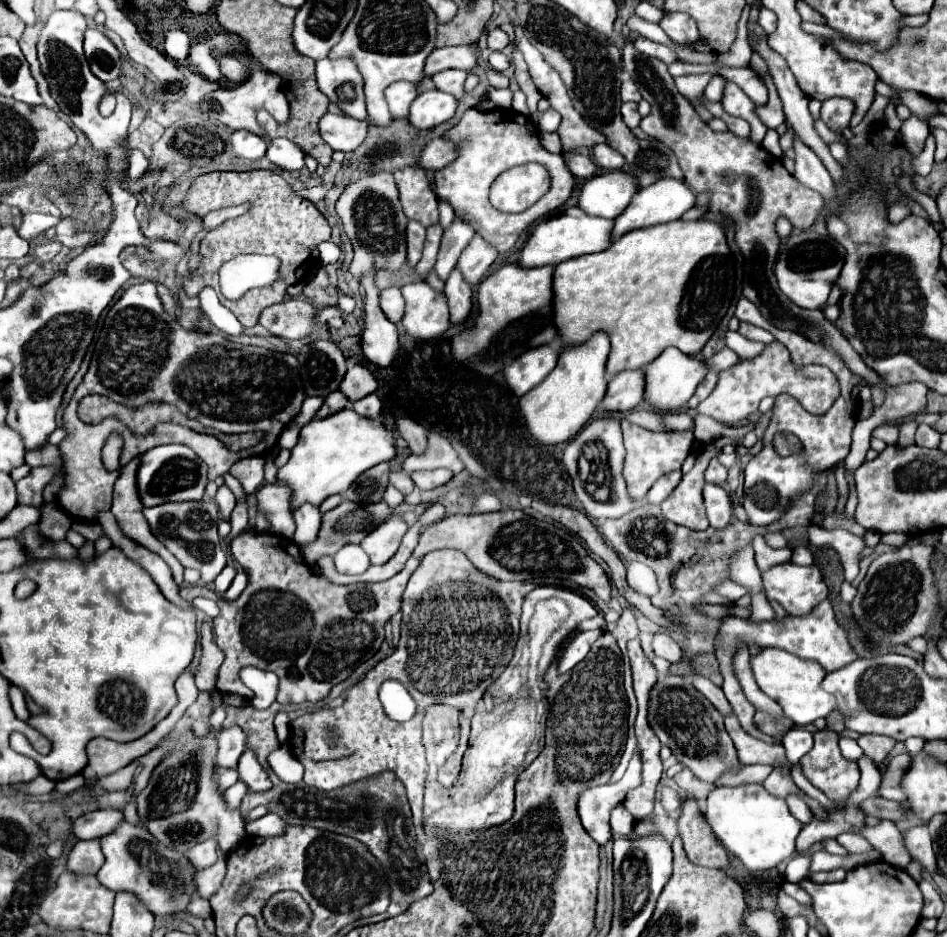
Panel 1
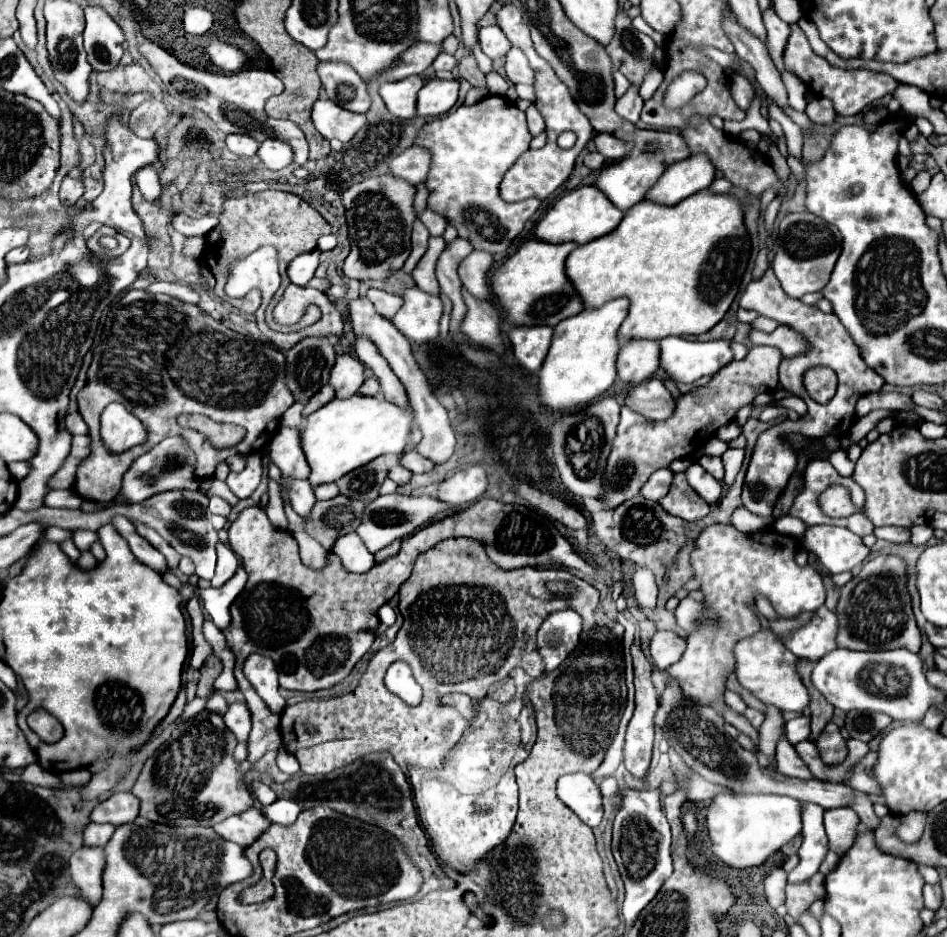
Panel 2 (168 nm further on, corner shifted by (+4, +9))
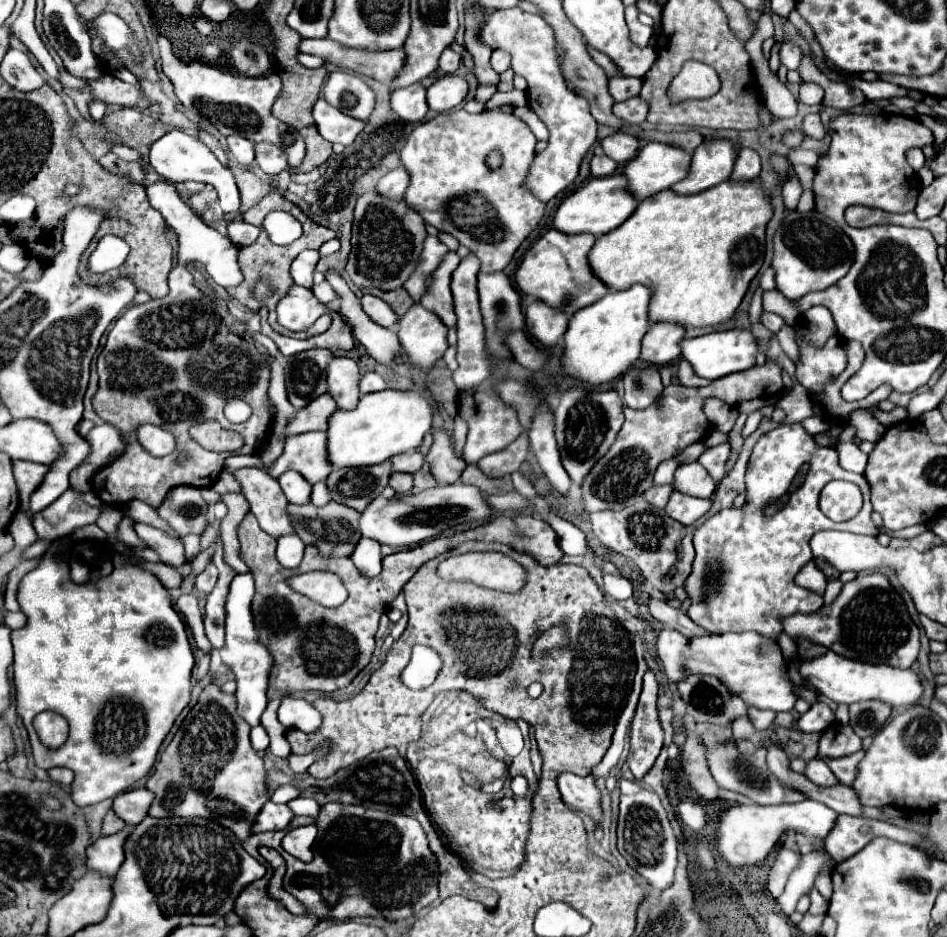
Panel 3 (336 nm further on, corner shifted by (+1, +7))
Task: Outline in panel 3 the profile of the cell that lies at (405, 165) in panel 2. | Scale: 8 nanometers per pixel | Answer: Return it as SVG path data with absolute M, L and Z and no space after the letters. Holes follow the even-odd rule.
M399 167L399 169L387 173L387 175L377 183L375 191L377 191L379 195L383 195L383 197L389 197L389 199L401 199L403 193L405 193L405 189L407 189L407 185L409 185L407 181L409 181L407 173L403 171L403 167Z

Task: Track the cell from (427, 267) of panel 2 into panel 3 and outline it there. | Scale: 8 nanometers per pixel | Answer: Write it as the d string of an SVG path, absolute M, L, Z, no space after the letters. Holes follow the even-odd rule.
M447 253L443 263L437 267L437 271L433 273L435 281L433 285L425 291L421 305L427 307L429 311L437 313L439 319L447 325L447 327L455 327L457 325L457 317L453 311L453 297L451 297L451 275L459 265L459 255L457 253Z

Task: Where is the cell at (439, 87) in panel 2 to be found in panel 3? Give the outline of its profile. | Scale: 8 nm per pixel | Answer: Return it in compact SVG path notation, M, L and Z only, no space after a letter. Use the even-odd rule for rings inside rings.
M443 75L427 87L429 109L443 113L451 111L467 97L467 81L459 75Z

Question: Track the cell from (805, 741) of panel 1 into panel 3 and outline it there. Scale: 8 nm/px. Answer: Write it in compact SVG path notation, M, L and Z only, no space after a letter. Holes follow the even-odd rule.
M817 701L809 707L807 713L803 713L799 719L797 719L797 727L803 731L803 733L821 733L825 731L831 723L835 721L835 715L831 711L831 707L823 701Z

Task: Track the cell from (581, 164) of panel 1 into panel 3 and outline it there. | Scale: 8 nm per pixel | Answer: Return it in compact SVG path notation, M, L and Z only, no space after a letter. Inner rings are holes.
M595 155L591 159L591 175L593 177L607 177L607 175L613 175L617 169L619 169L619 165L613 159L609 159L607 155L601 155L601 157Z

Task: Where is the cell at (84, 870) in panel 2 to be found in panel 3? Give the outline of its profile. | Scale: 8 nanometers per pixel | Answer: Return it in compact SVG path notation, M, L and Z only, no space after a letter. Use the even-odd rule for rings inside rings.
M127 825L117 835L103 835L87 847L87 867L105 875L115 875L125 861L123 843L131 835L133 825Z

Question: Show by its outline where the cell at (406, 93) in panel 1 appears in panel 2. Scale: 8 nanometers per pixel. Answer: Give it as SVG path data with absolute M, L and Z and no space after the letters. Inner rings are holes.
M406 77L402 81L390 81L380 85L380 97L384 99L388 111L396 117L410 119L416 115L416 93L422 89L424 81L420 77Z

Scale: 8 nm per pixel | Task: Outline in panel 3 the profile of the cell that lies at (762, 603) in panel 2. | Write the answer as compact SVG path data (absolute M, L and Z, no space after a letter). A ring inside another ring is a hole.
M881 573L855 577L843 585L833 603L823 605L811 615L797 613L793 617L785 617L783 627L793 639L807 637L847 659L857 659L861 663L911 667L919 653L919 627L911 621L899 593Z

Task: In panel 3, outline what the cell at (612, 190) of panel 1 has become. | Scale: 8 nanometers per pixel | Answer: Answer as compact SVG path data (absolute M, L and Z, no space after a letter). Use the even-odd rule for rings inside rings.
M651 141L645 147L639 149L639 155L635 159L631 159L625 169L623 175L629 179L627 189L637 197L637 199L647 199L663 189L673 187L675 183L683 181L689 173L689 165L691 165L691 155L687 151L681 151L679 147L669 147L665 143L657 143Z

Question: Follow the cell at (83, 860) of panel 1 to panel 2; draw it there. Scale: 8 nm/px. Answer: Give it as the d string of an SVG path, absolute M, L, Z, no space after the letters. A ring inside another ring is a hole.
M90 823L84 829L84 845L86 847L104 847L110 837L114 833L114 825L98 825L98 823Z

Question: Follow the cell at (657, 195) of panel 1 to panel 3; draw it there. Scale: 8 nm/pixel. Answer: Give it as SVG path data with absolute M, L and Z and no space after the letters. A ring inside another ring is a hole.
M709 139L693 153L687 179L677 183L673 191L679 195L695 195L711 189L731 177L733 165L739 155L739 143L731 139Z

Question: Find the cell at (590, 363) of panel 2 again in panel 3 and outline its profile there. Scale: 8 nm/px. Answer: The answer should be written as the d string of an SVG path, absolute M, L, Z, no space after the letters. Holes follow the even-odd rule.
M639 283L625 291L609 291L597 303L577 311L563 337L563 373L579 379L587 387L597 387L623 375L639 359L641 339L649 331L651 321L647 309L651 295L651 289Z

